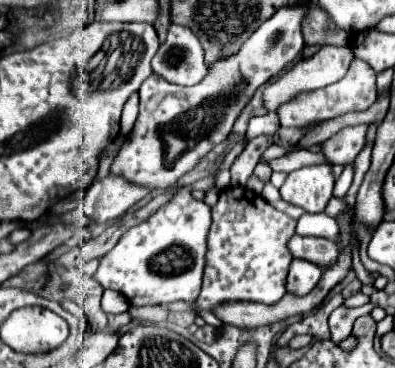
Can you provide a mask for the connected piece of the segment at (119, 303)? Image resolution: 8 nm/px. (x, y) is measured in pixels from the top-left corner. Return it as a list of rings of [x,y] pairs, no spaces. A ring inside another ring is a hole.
[[[106,290],[104,296],[102,296],[102,308],[108,314],[122,314],[130,308],[130,304],[122,294],[118,294],[114,290]]]

